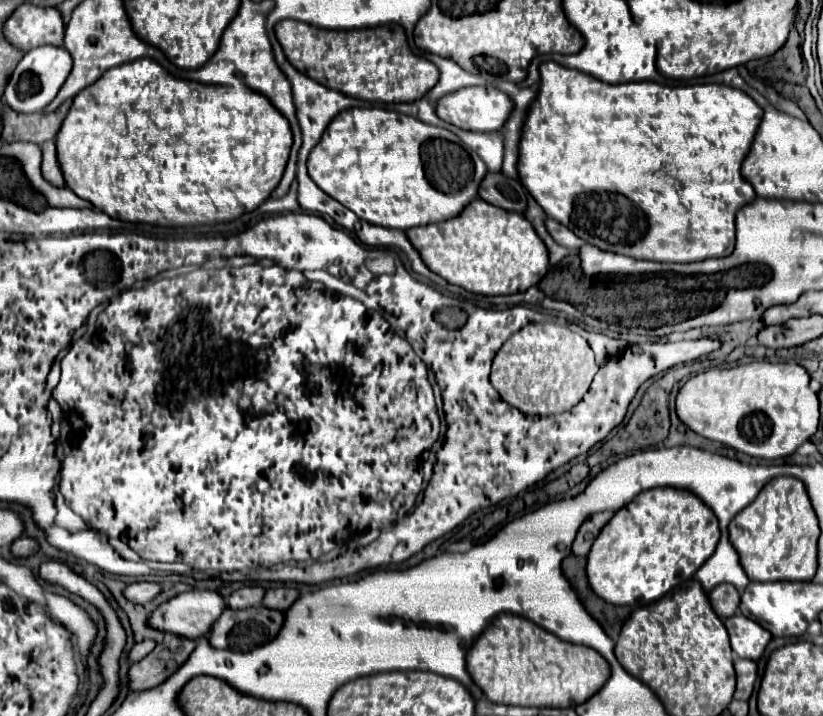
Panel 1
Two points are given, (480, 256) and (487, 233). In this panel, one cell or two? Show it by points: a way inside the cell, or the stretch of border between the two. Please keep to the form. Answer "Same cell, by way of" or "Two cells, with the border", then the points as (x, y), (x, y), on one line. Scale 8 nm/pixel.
Same cell, by way of (485, 257)

